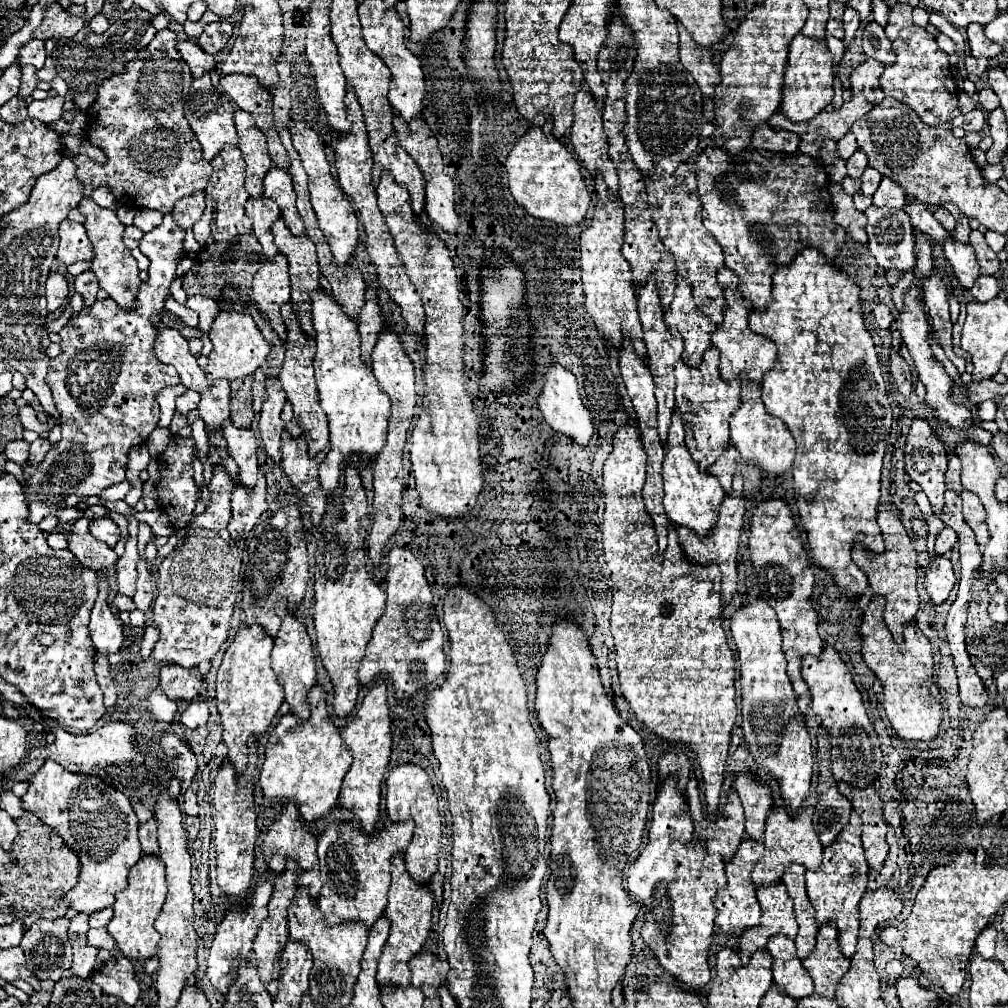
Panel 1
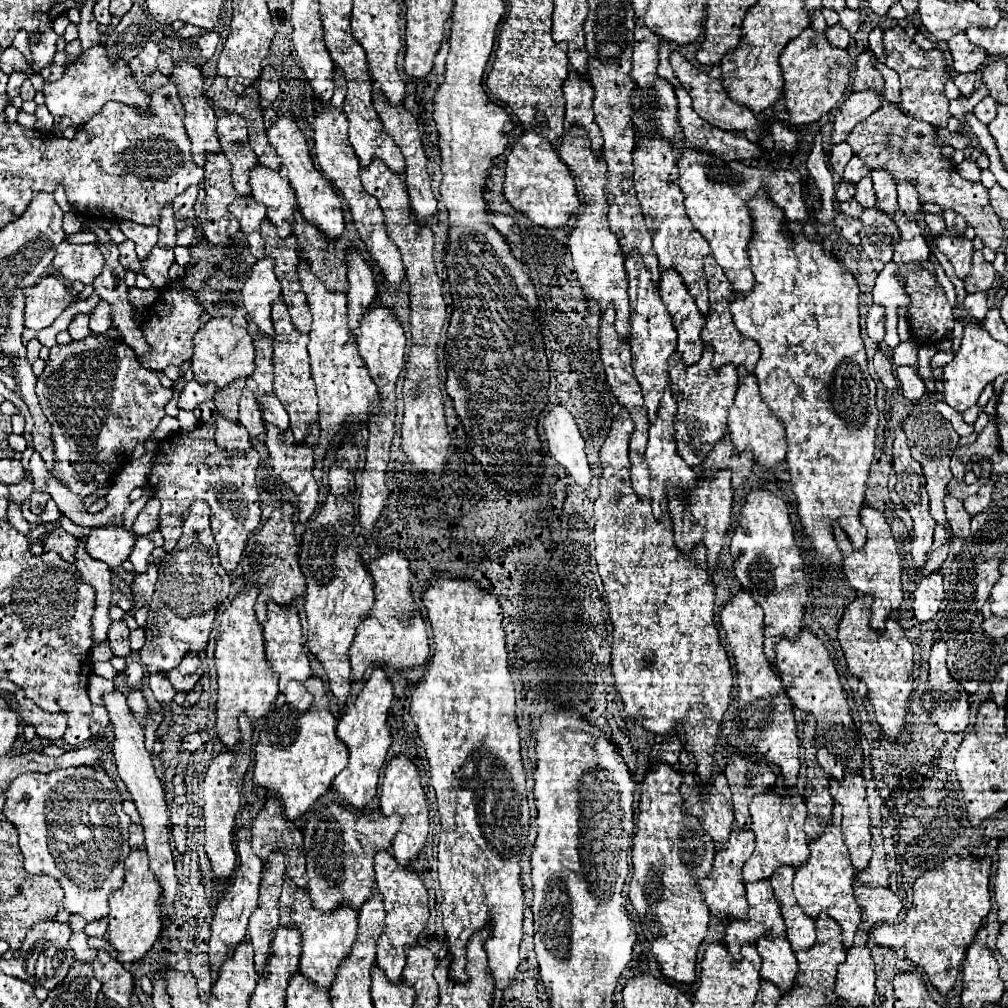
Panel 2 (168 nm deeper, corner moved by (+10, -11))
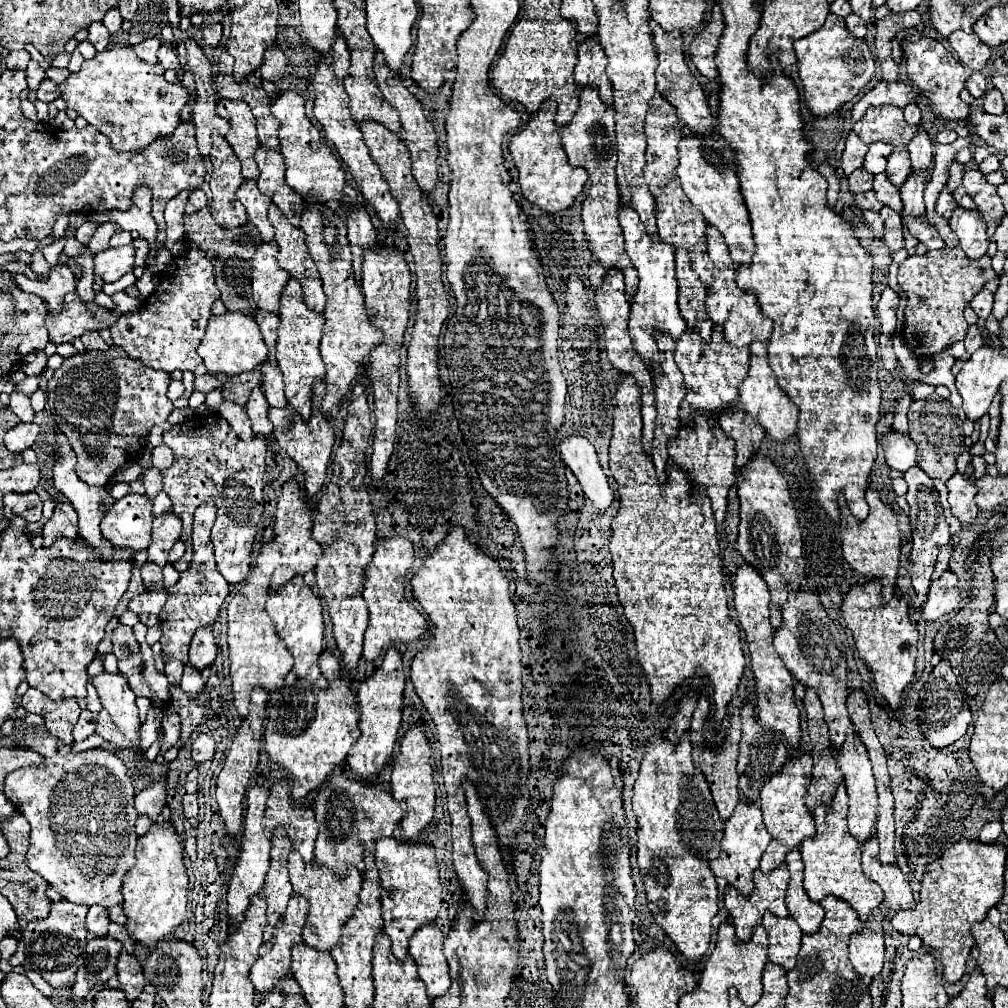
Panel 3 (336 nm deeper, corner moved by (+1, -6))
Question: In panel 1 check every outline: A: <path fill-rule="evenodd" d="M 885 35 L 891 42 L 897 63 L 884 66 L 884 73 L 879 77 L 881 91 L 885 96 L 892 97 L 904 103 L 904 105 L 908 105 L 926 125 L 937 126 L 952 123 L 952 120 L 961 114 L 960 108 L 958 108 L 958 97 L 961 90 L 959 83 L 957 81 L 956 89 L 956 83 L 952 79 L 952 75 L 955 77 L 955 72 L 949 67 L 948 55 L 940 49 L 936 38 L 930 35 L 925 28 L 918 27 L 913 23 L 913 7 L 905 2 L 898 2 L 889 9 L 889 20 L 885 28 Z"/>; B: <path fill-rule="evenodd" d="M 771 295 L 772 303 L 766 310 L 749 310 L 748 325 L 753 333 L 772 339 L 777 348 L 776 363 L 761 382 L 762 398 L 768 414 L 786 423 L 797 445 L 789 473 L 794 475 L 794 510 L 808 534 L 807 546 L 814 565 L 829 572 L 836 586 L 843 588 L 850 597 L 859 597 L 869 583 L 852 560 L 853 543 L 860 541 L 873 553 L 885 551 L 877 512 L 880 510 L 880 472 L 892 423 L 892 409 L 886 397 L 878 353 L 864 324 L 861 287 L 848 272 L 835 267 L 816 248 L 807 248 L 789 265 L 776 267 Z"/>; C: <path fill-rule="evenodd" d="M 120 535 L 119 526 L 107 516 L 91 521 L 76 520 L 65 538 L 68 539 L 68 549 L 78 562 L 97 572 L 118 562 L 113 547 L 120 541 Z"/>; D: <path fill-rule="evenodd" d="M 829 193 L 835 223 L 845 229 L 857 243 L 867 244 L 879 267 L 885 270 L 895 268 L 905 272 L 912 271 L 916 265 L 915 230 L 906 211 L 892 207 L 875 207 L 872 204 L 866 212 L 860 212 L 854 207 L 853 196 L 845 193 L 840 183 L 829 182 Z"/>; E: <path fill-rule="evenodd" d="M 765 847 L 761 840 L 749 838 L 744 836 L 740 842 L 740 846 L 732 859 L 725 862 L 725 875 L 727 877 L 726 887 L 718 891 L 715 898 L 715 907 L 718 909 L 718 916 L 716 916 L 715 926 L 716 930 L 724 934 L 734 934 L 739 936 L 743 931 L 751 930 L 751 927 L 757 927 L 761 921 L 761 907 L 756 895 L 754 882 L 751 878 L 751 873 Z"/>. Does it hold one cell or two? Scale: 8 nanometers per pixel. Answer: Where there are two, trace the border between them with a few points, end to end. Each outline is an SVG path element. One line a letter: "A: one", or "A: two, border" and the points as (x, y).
A: one
B: one
C: two, border (89, 521), (88, 531), (112, 548)
D: two, border (865, 212), (865, 228), (867, 243)
E: one

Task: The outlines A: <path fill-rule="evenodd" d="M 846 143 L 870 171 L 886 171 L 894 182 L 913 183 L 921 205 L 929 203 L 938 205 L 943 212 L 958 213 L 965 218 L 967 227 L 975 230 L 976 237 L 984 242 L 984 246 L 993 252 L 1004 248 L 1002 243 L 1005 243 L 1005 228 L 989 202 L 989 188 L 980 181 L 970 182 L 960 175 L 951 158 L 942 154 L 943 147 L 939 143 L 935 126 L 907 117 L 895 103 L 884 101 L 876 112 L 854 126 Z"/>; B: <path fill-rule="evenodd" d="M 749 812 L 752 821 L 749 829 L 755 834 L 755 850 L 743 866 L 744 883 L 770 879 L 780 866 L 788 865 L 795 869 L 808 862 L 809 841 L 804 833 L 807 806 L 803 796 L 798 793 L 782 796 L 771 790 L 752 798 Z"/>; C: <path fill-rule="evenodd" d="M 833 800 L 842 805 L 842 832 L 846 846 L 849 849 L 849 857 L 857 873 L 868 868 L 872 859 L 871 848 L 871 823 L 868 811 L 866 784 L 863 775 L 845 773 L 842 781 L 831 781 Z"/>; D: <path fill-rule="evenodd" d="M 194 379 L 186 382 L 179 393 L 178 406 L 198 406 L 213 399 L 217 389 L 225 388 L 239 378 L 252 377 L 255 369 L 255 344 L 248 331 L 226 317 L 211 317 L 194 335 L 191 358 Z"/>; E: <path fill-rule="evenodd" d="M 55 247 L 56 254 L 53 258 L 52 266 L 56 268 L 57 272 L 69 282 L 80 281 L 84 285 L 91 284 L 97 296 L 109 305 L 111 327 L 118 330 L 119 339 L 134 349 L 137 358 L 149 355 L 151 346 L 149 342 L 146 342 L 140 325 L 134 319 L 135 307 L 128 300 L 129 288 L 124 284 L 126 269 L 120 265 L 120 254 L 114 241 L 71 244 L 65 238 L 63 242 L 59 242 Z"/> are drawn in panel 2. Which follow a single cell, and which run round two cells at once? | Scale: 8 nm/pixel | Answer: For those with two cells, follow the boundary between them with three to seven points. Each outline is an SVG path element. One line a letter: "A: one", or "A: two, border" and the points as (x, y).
A: one
B: one
C: one
D: two, border (193, 379), (202, 385), (213, 384), (217, 388)
E: two, border (95, 243), (104, 263), (101, 271), (91, 283)

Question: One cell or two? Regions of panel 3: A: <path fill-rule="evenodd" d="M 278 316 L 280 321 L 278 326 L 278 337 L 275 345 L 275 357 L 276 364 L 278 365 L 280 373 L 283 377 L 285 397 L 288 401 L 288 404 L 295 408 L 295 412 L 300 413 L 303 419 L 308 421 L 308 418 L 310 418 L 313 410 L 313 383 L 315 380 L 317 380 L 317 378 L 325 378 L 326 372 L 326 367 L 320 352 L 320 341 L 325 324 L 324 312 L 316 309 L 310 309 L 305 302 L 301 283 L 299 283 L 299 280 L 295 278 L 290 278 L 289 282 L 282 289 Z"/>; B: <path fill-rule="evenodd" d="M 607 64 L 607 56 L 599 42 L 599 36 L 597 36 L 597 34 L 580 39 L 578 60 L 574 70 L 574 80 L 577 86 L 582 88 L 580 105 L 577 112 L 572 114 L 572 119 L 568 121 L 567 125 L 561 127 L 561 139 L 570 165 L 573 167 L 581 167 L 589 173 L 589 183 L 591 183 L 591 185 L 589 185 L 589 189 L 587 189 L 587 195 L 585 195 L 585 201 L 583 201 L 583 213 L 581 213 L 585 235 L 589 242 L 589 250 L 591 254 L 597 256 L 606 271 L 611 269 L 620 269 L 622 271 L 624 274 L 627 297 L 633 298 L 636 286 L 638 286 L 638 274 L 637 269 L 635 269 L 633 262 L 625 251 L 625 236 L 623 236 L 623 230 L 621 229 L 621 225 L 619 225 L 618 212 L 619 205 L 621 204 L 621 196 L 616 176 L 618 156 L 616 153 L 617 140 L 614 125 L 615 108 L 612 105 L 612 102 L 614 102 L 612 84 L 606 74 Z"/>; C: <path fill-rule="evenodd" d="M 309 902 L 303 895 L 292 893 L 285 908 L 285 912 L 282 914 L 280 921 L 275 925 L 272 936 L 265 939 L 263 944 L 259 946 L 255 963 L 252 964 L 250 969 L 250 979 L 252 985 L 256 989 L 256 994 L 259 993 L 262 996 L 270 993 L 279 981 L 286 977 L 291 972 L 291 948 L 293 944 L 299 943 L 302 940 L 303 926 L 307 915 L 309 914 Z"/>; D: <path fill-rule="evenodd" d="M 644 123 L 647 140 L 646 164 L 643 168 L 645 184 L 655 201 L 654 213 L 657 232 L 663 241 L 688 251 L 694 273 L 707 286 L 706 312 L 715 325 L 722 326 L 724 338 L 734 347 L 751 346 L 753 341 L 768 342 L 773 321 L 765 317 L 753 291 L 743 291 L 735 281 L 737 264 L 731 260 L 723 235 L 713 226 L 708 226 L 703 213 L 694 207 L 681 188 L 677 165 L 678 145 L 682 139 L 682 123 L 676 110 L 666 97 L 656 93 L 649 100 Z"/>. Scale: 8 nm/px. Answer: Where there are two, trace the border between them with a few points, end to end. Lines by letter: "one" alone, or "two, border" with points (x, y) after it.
A: one
B: two, border (582, 88), (587, 85), (594, 86), (598, 95), (611, 105)
C: one
D: two, border (707, 225), (704, 232), (706, 253), (713, 264), (712, 280), (708, 287)

